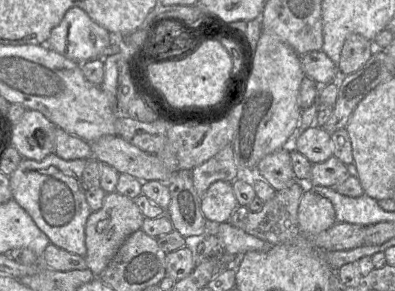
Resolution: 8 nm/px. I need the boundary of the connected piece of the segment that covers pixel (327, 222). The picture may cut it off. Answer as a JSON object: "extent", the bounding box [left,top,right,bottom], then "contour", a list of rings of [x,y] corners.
{"extent":[298,187,337,238],"contour":[[[306,187],[298,207],[298,224],[301,233],[313,238],[335,223],[337,223],[335,211],[330,200]]]}

